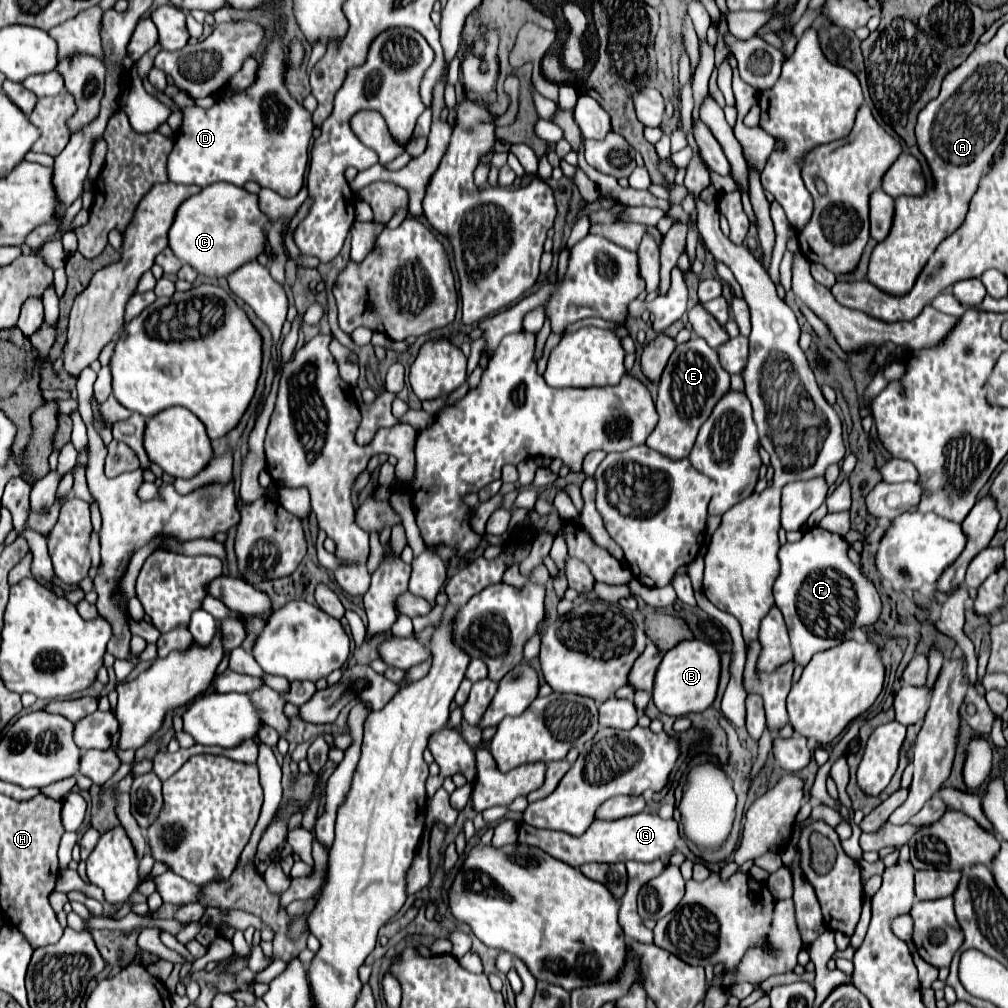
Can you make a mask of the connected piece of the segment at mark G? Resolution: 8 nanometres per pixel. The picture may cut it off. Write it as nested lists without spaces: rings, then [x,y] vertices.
[[[634,814],[630,818],[620,818],[614,822],[602,822],[594,820],[588,830],[582,836],[570,836],[566,832],[556,832],[556,830],[540,830],[540,828],[530,828],[528,824],[520,824],[518,832],[518,842],[538,846],[550,856],[578,868],[586,862],[654,862],[654,860],[664,860],[670,858],[674,852],[674,844],[680,840],[678,824],[674,820],[662,820],[656,814]]]

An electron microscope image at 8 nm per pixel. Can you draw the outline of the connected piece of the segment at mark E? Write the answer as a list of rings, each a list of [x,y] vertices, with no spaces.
[[[692,336],[692,340],[678,344],[660,380],[656,400],[660,420],[652,430],[652,434],[648,436],[646,446],[674,460],[688,458],[700,426],[706,422],[714,404],[726,394],[728,388],[730,388],[730,374],[726,374],[726,370],[718,364],[716,350],[706,346],[706,342],[698,336]]]

